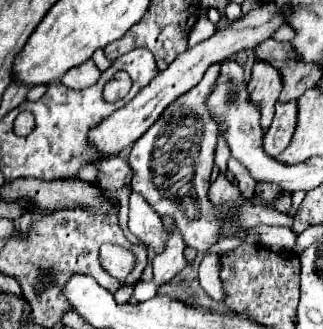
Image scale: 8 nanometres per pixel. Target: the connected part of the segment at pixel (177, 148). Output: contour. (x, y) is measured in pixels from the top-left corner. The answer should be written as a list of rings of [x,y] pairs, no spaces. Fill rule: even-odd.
[[[216,62],[206,70],[204,78],[196,88],[176,98],[162,112],[162,118],[156,120],[156,124],[142,138],[136,140],[128,156],[128,162],[136,174],[136,178],[132,178],[130,182],[130,188],[138,194],[144,194],[146,202],[158,216],[172,218],[174,232],[182,234],[184,244],[196,248],[198,252],[206,252],[222,236],[226,236],[226,214],[240,212],[238,204],[214,206],[208,198],[218,130],[208,110],[204,110],[204,98],[210,94],[218,72],[220,64]]]

